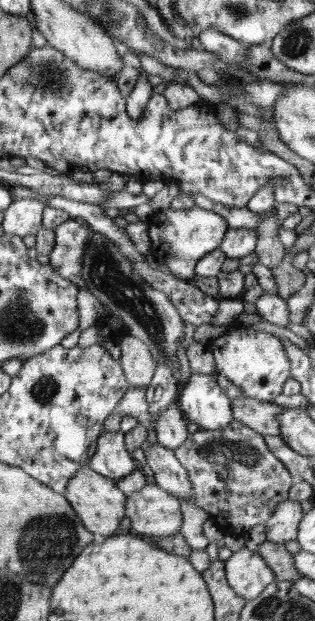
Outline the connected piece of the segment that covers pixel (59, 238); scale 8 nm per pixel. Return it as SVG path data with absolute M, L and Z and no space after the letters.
M70 218L66 222L58 224L54 228L54 232L55 245L48 256L49 264L54 268L56 274L68 278L79 288L88 290L88 285L86 285L84 278L80 277L80 274L82 274L82 258L84 258L88 244L90 244L90 229L79 224L74 218Z

